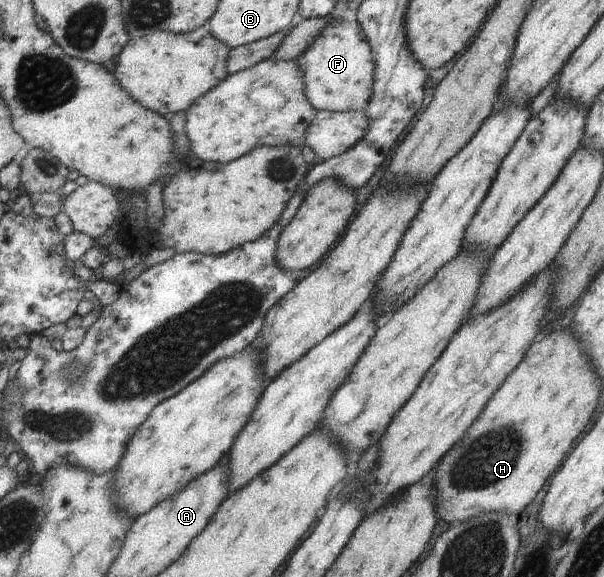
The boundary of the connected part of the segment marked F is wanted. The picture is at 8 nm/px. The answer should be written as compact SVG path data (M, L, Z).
M342 18L332 19L321 36L297 61L305 77L305 96L316 111L364 111L374 92L376 60L362 26Z

